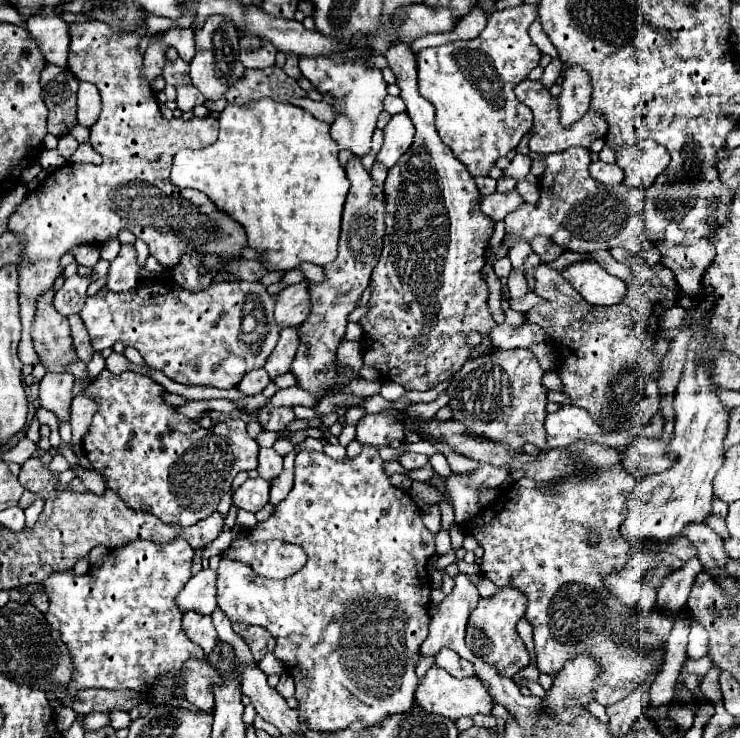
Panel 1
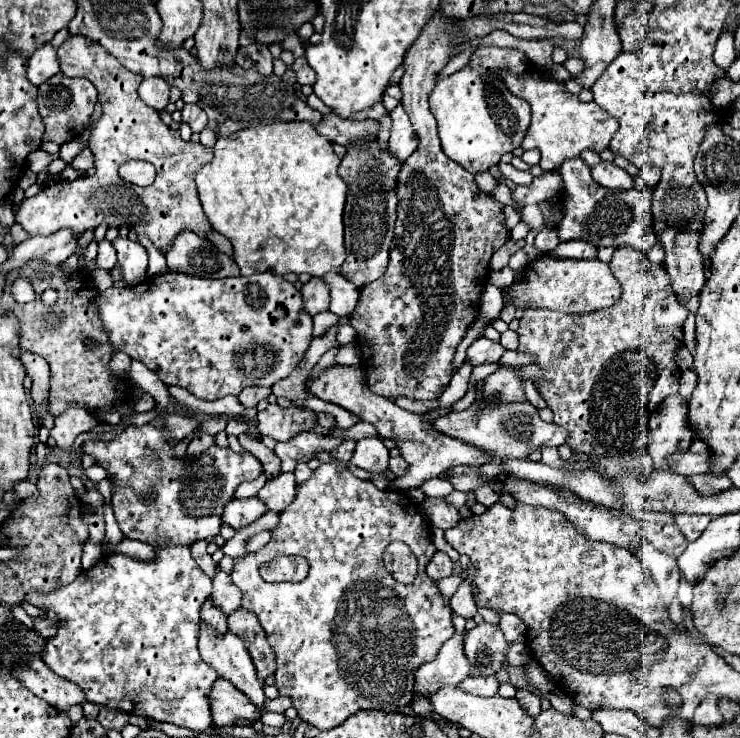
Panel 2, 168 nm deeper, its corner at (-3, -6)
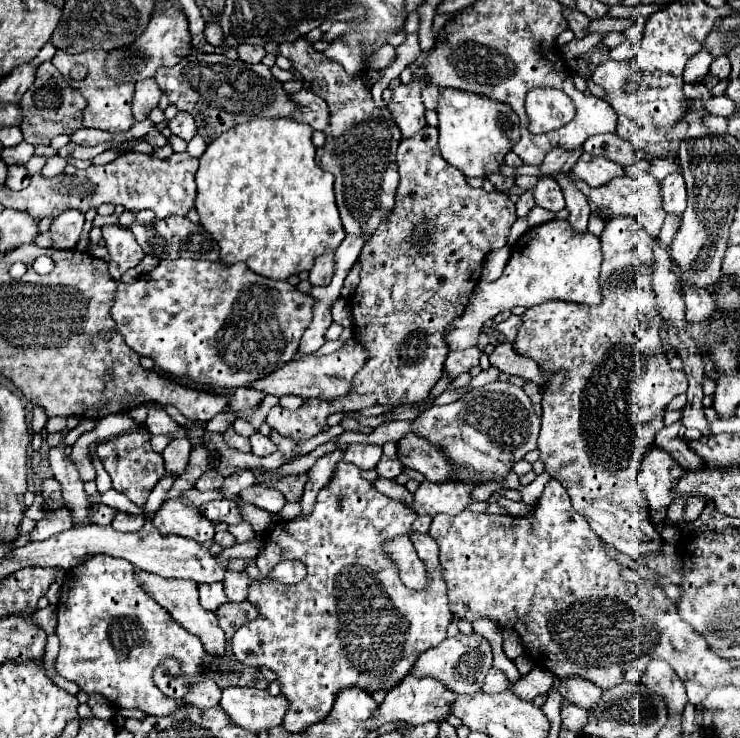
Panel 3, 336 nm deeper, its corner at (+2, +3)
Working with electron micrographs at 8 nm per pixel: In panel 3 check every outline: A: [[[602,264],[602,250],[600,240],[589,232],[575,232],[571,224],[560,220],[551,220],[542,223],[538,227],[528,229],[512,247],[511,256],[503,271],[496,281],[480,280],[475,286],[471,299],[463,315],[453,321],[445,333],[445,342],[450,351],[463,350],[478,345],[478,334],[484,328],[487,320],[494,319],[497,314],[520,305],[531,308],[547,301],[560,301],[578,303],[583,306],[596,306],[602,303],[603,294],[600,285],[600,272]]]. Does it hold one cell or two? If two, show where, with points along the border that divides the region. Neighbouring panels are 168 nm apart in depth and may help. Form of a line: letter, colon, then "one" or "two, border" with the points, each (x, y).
A: one

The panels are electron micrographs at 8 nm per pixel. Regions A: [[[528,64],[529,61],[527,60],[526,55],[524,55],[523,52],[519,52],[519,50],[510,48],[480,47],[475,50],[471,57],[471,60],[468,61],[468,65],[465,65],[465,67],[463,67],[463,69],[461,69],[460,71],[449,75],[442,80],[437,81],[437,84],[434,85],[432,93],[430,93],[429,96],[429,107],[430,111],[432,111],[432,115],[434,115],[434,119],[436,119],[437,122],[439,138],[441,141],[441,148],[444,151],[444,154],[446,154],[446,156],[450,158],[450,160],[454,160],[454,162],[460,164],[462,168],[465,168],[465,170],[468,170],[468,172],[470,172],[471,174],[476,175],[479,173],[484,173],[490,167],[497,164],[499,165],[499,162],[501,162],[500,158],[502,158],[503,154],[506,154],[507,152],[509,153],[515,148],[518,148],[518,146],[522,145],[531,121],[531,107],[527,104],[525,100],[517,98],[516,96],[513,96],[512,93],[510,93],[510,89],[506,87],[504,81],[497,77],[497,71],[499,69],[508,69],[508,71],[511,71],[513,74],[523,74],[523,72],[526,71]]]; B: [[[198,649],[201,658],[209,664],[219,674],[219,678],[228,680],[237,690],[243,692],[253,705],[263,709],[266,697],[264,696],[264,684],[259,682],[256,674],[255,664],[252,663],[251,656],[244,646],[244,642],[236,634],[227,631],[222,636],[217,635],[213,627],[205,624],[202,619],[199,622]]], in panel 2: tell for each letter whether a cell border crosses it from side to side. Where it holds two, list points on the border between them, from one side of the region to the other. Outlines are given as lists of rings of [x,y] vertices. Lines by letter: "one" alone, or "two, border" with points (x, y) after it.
A: one
B: one

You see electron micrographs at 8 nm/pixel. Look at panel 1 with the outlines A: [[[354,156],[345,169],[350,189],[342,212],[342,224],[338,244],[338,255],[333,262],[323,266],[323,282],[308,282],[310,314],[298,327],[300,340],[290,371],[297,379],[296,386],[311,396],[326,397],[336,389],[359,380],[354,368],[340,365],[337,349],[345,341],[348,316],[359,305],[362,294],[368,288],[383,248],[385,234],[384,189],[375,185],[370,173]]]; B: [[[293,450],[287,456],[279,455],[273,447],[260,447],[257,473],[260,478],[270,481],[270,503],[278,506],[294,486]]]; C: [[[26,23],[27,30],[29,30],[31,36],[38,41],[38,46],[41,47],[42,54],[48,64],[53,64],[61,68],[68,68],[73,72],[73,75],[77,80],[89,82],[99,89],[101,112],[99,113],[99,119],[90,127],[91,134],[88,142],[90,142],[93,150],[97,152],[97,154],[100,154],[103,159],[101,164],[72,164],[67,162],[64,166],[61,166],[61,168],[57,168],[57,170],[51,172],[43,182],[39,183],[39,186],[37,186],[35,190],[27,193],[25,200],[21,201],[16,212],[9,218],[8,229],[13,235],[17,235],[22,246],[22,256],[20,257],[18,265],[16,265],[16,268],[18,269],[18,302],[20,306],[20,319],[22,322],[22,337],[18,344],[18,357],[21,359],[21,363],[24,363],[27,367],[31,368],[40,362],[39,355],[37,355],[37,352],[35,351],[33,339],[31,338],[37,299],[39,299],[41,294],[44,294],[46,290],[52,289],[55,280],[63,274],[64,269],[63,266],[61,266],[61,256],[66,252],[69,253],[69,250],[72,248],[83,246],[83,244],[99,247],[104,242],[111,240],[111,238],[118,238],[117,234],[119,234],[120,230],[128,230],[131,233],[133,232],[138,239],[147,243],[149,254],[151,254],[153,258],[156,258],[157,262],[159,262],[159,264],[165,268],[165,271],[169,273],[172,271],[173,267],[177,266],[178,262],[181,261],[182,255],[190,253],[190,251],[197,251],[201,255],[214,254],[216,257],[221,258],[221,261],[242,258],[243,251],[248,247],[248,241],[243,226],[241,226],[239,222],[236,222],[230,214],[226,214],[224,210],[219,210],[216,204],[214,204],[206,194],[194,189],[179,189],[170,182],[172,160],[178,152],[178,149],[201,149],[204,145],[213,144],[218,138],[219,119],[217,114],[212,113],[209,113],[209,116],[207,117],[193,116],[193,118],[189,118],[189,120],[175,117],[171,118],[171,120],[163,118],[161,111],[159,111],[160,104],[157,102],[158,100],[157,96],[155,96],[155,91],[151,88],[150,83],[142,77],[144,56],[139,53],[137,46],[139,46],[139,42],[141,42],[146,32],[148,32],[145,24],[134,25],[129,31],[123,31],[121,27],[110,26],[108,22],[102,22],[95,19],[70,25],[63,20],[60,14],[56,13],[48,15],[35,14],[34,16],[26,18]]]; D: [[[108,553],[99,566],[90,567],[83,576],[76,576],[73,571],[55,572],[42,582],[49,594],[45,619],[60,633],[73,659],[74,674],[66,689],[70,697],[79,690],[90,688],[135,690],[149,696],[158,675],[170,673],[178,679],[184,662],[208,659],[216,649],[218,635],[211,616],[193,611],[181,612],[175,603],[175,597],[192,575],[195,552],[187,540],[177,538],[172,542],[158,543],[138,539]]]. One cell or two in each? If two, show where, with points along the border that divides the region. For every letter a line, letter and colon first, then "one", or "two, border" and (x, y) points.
A: one
B: two, border (284, 456), (282, 469), (270, 481)
C: two, border (70, 25), (68, 27), (68, 67)
D: two, border (184, 613), (180, 622), (181, 629), (202, 650), (204, 658)

